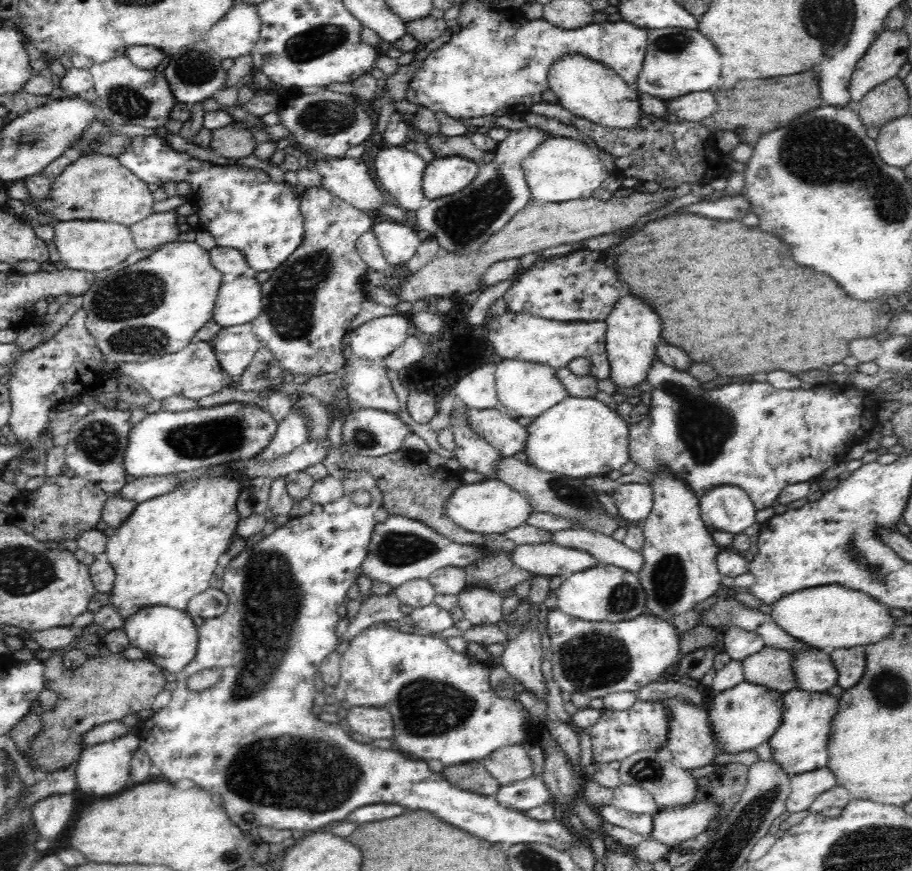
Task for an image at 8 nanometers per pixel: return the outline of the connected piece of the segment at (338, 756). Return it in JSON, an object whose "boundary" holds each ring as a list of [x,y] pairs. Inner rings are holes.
{"boundary":[[[348,471],[348,474],[341,478],[343,486],[345,487],[345,494],[342,498],[336,499],[334,502],[320,505],[315,504],[310,512],[303,516],[290,518],[290,521],[284,526],[279,526],[275,532],[270,536],[262,538],[258,544],[254,544],[252,548],[242,550],[238,556],[232,558],[228,567],[224,570],[222,591],[229,597],[229,606],[218,618],[205,619],[203,624],[197,627],[197,653],[192,662],[188,664],[180,673],[177,674],[176,689],[171,691],[170,702],[158,712],[155,712],[152,717],[146,721],[142,721],[138,734],[142,738],[139,742],[139,748],[146,751],[146,755],[150,757],[152,764],[160,768],[162,778],[165,781],[175,783],[176,781],[188,778],[192,780],[197,787],[202,790],[212,791],[212,794],[220,794],[221,800],[224,800],[227,813],[232,816],[232,822],[236,824],[244,824],[244,814],[242,812],[254,812],[254,822],[262,826],[270,826],[276,830],[318,830],[318,828],[326,828],[328,825],[340,824],[345,821],[348,814],[354,813],[354,810],[366,806],[366,804],[378,804],[378,802],[386,802],[386,804],[400,804],[408,810],[414,808],[422,808],[432,812],[434,816],[438,816],[440,820],[462,828],[478,838],[484,838],[488,842],[505,843],[508,846],[530,842],[538,842],[541,845],[551,846],[553,849],[559,850],[561,853],[568,850],[570,846],[580,844],[578,836],[574,836],[566,824],[562,820],[554,820],[540,822],[539,819],[528,817],[524,811],[510,810],[502,808],[495,796],[479,795],[467,790],[460,790],[460,787],[454,786],[451,782],[446,782],[442,774],[430,772],[428,764],[422,760],[410,760],[404,758],[402,754],[398,754],[396,750],[380,750],[374,748],[372,744],[358,743],[342,729],[339,723],[327,723],[318,719],[317,715],[312,713],[311,708],[314,705],[314,674],[319,671],[321,663],[328,654],[335,650],[339,642],[336,636],[336,625],[340,620],[340,616],[336,608],[346,603],[346,595],[348,590],[356,580],[361,576],[362,564],[369,552],[369,545],[371,542],[374,527],[376,527],[376,520],[374,514],[376,510],[382,505],[382,493],[374,481],[374,477],[366,471]],[[357,490],[367,490],[371,494],[371,503],[368,506],[357,505],[352,501],[350,495]],[[210,668],[222,668],[222,676],[216,686],[202,690],[202,692],[192,692],[187,688],[186,681],[190,676],[202,672],[202,670],[210,670]]]}

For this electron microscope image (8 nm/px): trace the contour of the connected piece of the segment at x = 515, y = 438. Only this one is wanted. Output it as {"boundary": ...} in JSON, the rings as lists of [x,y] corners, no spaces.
{"boundary":[[[468,407],[470,423],[476,434],[488,441],[504,457],[526,452],[528,431],[517,419],[498,409],[478,410]]]}

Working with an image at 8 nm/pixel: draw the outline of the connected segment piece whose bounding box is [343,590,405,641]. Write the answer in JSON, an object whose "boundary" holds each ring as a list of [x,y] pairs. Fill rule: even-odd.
{"boundary":[[[396,590],[387,596],[372,595],[370,599],[363,602],[360,610],[355,615],[354,620],[344,633],[343,638],[351,641],[352,638],[364,632],[366,628],[378,623],[386,623],[389,620],[402,620],[405,618],[404,612],[400,609],[400,599],[396,595]]]}

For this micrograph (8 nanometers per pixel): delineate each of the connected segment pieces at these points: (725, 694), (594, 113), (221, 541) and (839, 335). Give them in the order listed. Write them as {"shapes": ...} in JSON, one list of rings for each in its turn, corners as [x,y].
{"shapes":[[[[744,680],[711,698],[706,712],[708,725],[711,726],[712,734],[715,735],[719,750],[734,754],[752,750],[764,742],[769,742],[772,734],[782,724],[783,692],[770,689],[760,683]]],[[[564,54],[558,56],[548,70],[549,89],[558,97],[559,104],[574,116],[607,128],[636,127],[643,111],[639,92],[628,85],[609,66],[587,58],[586,55]]],[[[231,462],[194,470],[188,473],[188,478],[185,478],[185,473],[182,476],[184,480],[176,490],[137,503],[137,508],[129,514],[127,522],[116,528],[113,536],[108,537],[103,557],[116,572],[110,603],[124,620],[142,608],[154,606],[168,606],[185,611],[192,598],[210,588],[210,578],[214,576],[218,560],[229,550],[236,536],[240,520],[236,503],[244,478],[235,476]]],[[[678,214],[652,220],[620,244],[604,250],[616,256],[619,279],[640,294],[662,318],[662,338],[688,352],[694,362],[708,362],[728,376],[756,372],[806,372],[832,366],[850,356],[850,340],[875,337],[892,321],[892,308],[882,299],[854,300],[832,278],[796,266],[780,238],[746,228],[740,222]]]]}

